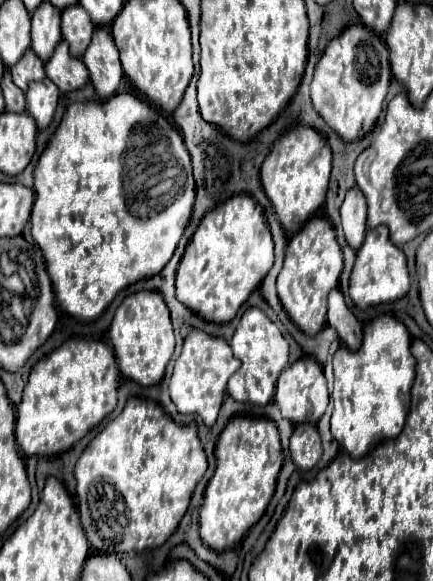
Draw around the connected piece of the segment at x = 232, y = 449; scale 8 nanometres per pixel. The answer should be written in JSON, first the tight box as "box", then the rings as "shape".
{"box":[199,417,283,551],"shape":[[[233,417],[221,431],[215,457],[217,469],[203,495],[199,527],[203,543],[215,551],[223,551],[233,547],[261,519],[275,493],[277,475],[283,465],[279,431],[271,419]]]}

